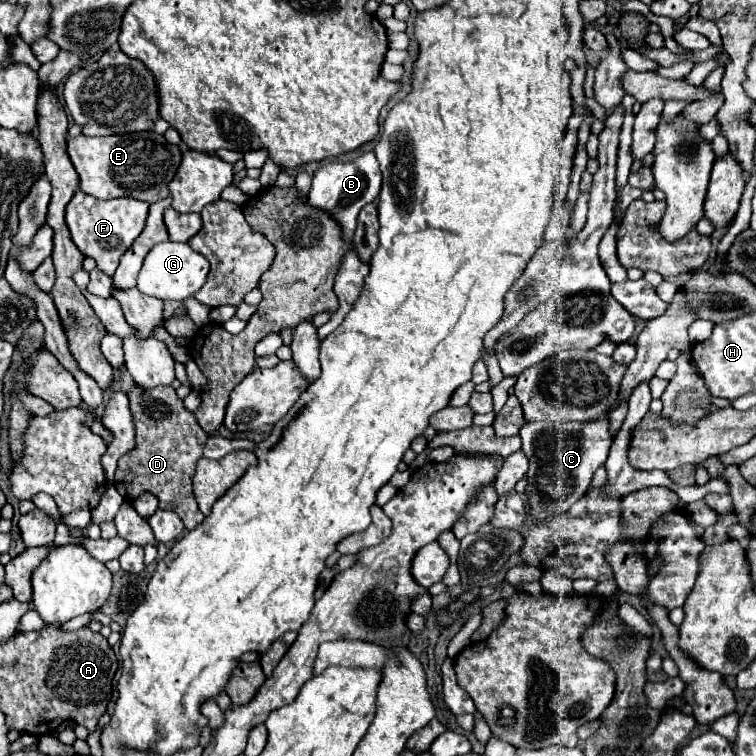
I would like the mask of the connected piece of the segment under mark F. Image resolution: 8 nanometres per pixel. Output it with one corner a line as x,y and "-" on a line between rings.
76,190
74,198
66,206
66,224
70,228
72,240
84,256
96,260
96,266
112,276
118,268
120,256
134,244
134,240
144,230
144,222
148,216
148,204
134,198
114,198
114,200
98,200
82,190

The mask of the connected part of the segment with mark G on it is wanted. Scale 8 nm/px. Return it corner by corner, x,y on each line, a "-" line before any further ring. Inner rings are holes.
168,240
168,242
156,244
148,252
144,266
138,274
138,286
136,288
140,292
154,296
154,298
160,298
160,300
186,300
186,298
194,296
204,286
208,270
210,270
210,264
202,254
192,250
188,244

